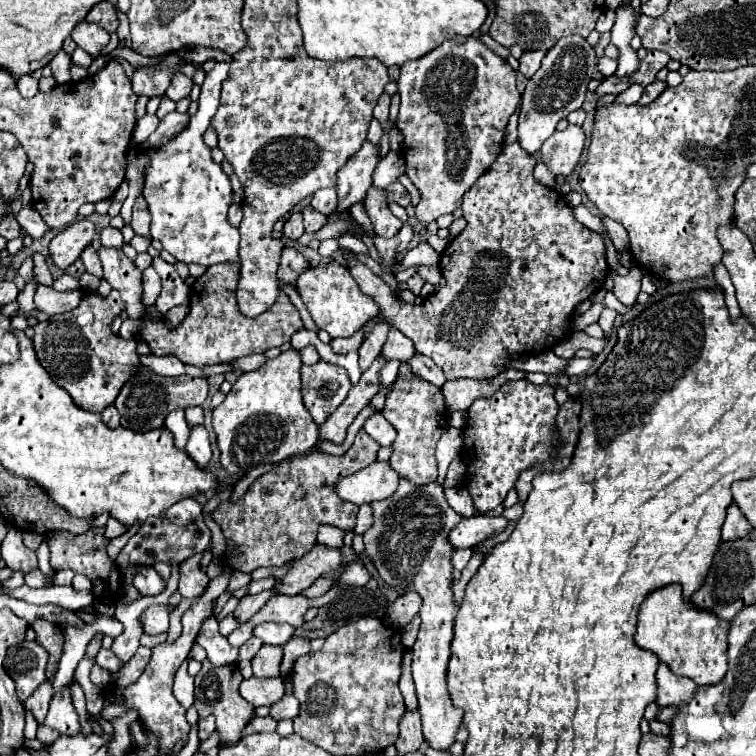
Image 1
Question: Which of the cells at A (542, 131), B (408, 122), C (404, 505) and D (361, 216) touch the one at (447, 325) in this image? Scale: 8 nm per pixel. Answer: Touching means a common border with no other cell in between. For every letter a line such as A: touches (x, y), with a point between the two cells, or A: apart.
A: touches (523, 149)
B: touches (480, 176)
C: apart
D: apart

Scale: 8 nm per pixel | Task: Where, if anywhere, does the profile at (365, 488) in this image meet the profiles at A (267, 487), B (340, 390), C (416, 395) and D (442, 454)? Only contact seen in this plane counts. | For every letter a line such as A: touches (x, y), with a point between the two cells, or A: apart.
A: touches (348, 476)
B: apart
C: touches (393, 468)
D: apart

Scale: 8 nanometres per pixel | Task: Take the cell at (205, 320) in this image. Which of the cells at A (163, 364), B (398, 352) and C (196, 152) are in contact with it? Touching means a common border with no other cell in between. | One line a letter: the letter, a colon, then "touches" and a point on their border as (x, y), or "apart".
A: touches (171, 355)
B: apart
C: touches (223, 262)

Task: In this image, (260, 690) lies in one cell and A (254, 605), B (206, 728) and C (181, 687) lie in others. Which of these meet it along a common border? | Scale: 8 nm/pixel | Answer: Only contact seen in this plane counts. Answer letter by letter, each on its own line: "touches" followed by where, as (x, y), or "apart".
A: apart
B: apart
C: apart

